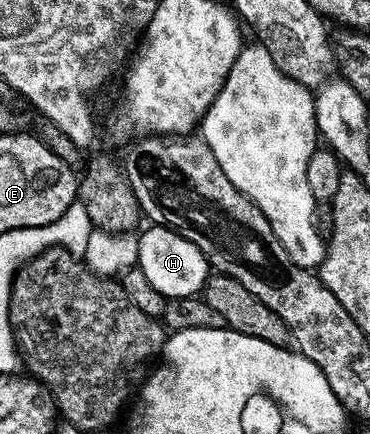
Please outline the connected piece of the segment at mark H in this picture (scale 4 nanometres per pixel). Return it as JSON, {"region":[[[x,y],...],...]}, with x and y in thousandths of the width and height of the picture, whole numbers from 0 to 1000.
{"region":[[[411,516],[408,523],[381,532],[373,546],[373,608],[389,627],[389,641],[400,645],[400,654],[432,673],[451,691],[522,687],[532,684],[557,661],[557,650],[573,627],[570,606],[549,583],[535,560],[508,555],[497,539],[478,535],[468,523],[443,516]]]}

